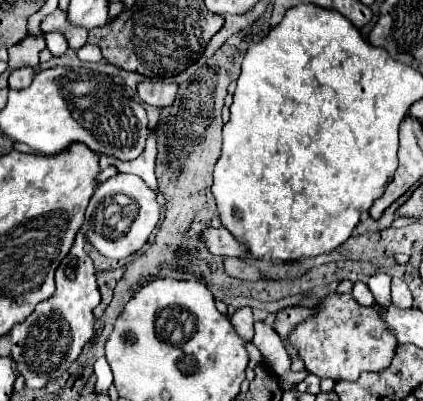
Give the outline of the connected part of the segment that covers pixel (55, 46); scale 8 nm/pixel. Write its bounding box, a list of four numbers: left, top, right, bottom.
[44,32,68,56]

